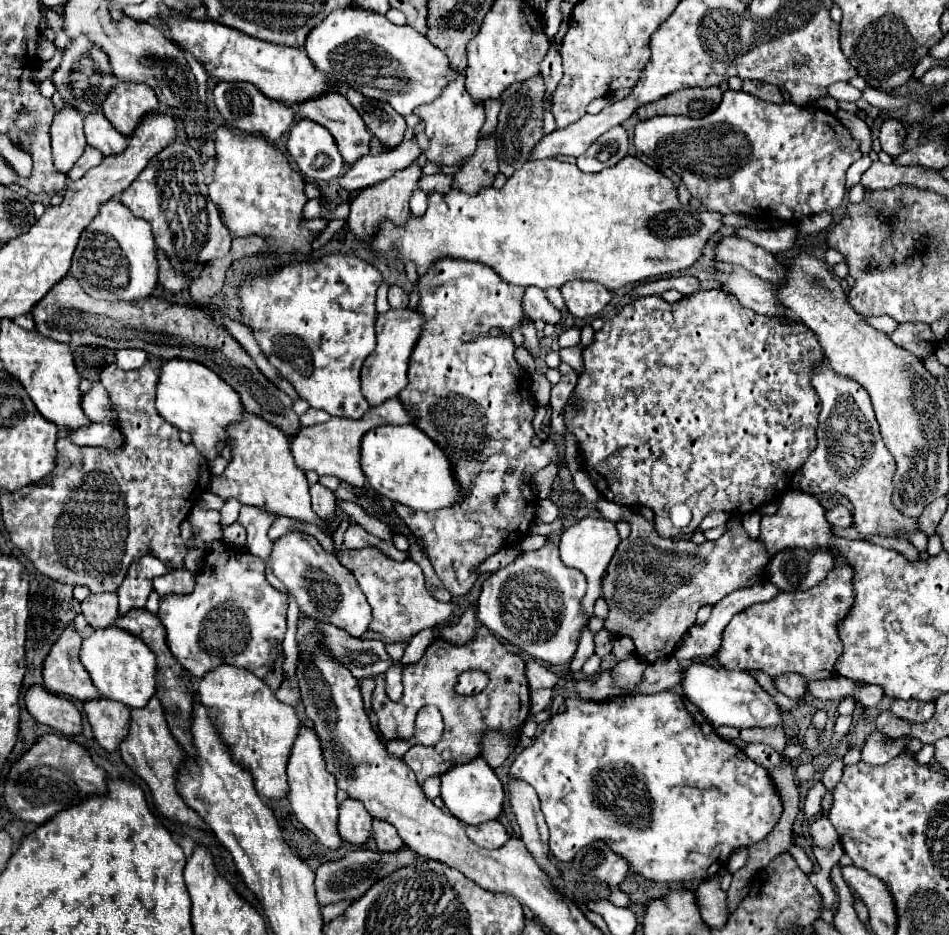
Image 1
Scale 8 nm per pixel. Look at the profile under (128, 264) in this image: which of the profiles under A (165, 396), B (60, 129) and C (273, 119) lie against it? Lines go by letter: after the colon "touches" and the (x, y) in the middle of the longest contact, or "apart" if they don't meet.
A: apart
B: apart
C: apart

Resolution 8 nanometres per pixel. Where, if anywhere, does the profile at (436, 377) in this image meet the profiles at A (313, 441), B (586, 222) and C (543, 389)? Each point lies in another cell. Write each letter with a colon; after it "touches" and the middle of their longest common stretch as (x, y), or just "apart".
A: touches (406, 409)
B: touches (480, 263)
C: touches (529, 390)

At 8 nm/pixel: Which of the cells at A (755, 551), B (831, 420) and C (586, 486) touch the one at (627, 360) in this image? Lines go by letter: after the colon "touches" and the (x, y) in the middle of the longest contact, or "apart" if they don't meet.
A: touches (666, 536)
B: touches (819, 411)
C: touches (592, 482)

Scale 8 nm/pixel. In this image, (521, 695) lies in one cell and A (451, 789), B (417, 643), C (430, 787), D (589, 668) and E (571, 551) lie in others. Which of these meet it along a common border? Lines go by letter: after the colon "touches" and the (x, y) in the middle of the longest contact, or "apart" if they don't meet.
A: touches (458, 764)
B: touches (421, 655)
C: touches (430, 776)
D: apart
E: apart

